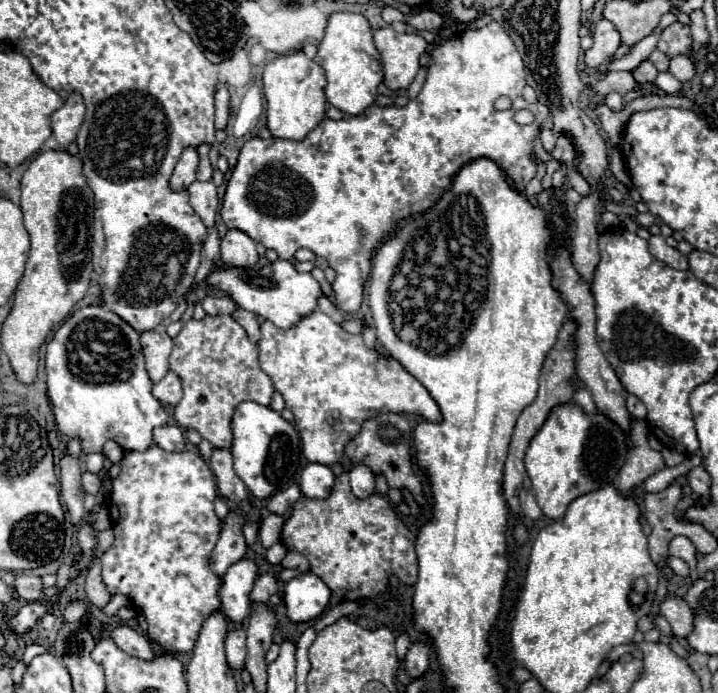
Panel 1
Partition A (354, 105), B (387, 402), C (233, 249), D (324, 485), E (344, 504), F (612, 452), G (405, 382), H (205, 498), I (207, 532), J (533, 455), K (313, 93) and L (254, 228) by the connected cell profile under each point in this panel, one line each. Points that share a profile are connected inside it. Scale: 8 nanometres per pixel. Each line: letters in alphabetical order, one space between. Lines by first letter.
A
B G
C
D
E
F J
H I
K
L

